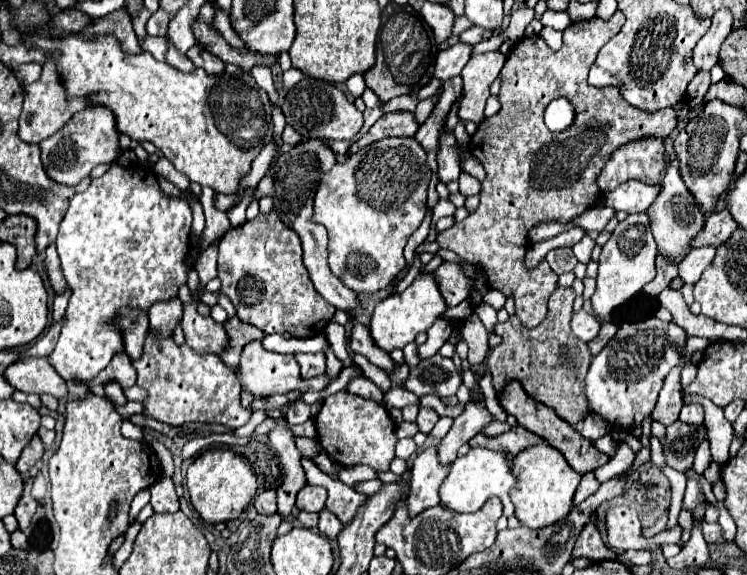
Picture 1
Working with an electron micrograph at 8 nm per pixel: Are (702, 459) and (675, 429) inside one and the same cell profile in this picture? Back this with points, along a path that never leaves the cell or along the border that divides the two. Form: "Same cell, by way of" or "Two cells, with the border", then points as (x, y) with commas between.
Two cells, with the border (691, 467), (695, 457), (696, 449), (698, 449), (698, 446), (701, 445), (707, 439)

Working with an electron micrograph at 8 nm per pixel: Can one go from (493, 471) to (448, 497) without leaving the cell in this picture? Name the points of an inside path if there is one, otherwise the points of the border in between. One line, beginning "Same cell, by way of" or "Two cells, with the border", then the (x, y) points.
Same cell, by way of (475, 484)

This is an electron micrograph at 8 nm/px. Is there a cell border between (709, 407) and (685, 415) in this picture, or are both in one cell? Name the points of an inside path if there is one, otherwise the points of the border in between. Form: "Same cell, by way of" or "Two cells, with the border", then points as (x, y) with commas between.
Two cells, with the border (685, 404), (697, 403), (699, 405), (702, 405), (705, 412), (704, 422)

